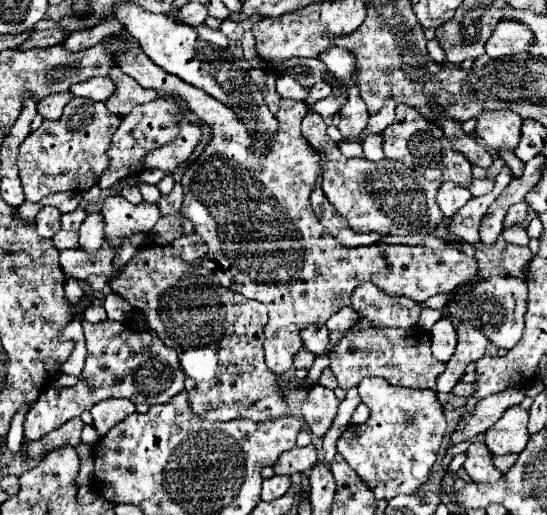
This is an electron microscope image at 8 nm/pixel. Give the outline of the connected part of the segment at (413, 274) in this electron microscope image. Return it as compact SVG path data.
M112 44L112 52L116 56L116 64L132 76L142 88L152 88L162 96L176 98L182 106L194 112L212 132L212 140L206 144L204 152L186 166L180 182L184 186L184 202L182 202L182 216L194 222L194 230L198 236L204 238L210 254L208 258L214 262L214 274L218 274L220 284L230 288L236 294L244 294L248 299L256 298L268 306L270 320L264 328L264 352L266 352L266 366L276 374L282 376L292 368L294 354L304 346L300 340L300 330L308 324L324 324L334 312L348 306L350 294L362 282L374 282L388 294L402 294L412 300L428 300L434 294L452 292L456 286L472 280L478 272L478 260L468 256L462 250L462 242L448 242L442 250L432 250L428 246L410 246L410 244L372 244L372 246L358 246L348 248L338 244L318 222L312 206L310 206L310 192L316 186L318 174L322 172L322 158L324 154L304 140L300 130L300 122L304 114L310 110L304 102L284 98L280 102L280 110L276 118L280 122L280 132L270 144L270 154L260 156L254 154L252 138L238 116L224 106L222 102L214 100L212 96L204 94L202 90L186 84L174 74L164 72L156 66L138 44L130 48L116 48Z

